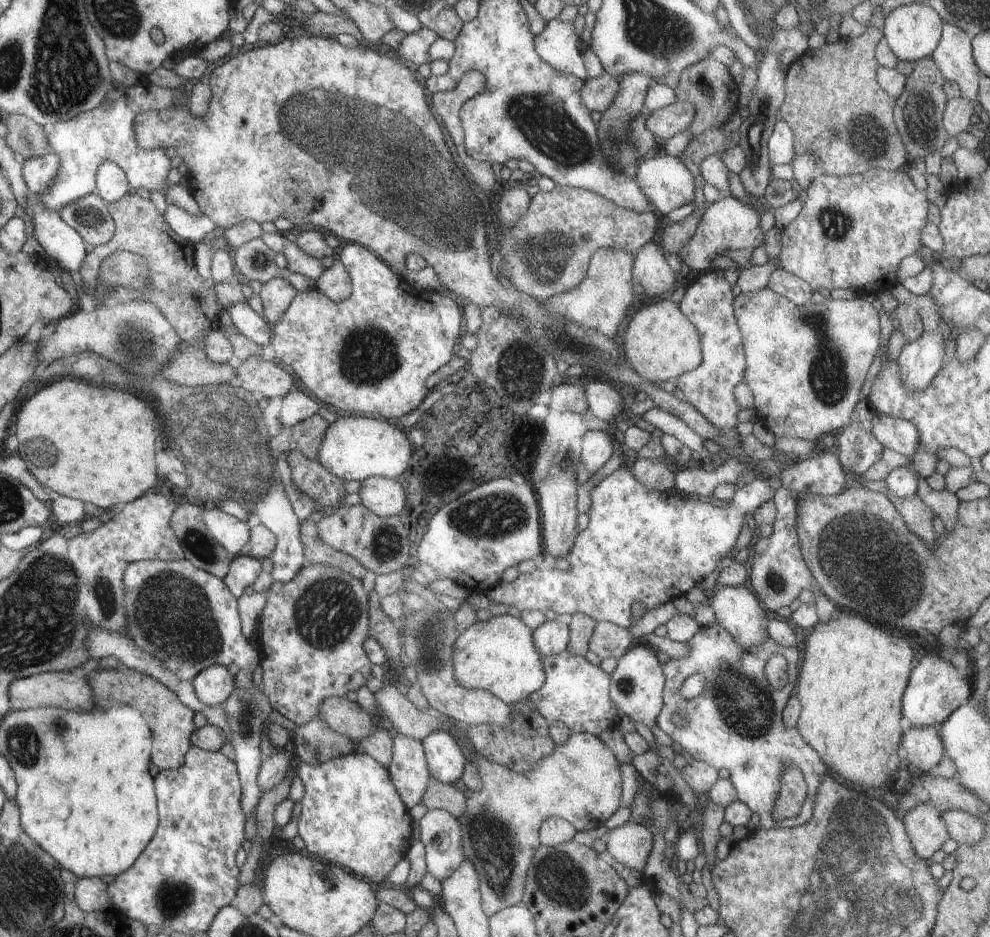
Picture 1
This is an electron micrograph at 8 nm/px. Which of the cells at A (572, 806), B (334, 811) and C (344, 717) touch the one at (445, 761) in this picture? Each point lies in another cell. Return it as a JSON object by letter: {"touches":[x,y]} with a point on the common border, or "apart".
{"A":{"touches":[459,747]},"B":"apart","C":"apart"}

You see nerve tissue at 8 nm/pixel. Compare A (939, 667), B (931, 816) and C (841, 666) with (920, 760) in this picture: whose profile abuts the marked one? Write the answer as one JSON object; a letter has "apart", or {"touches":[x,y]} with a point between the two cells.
{"A":{"touches":[925,725]},"B":"apart","C":{"touches":[900,745]}}

